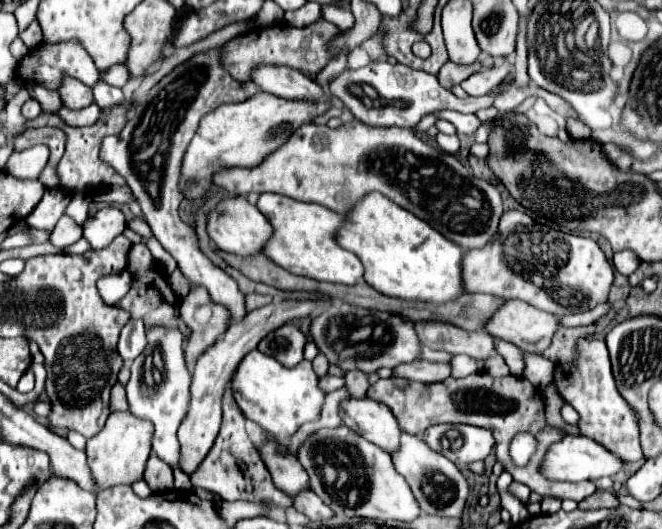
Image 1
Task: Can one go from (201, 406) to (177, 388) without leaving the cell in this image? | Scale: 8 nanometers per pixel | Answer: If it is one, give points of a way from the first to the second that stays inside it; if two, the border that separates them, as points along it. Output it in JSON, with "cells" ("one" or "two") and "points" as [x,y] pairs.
{"cells":"two","points":[[190,476],[186,475],[179,468],[180,444],[177,432],[189,411],[192,371]]}

